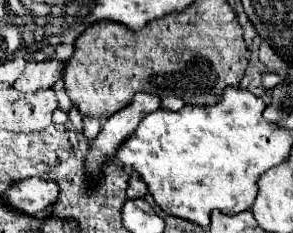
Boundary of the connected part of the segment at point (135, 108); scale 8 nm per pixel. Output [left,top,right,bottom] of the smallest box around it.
[86,92,162,178]

